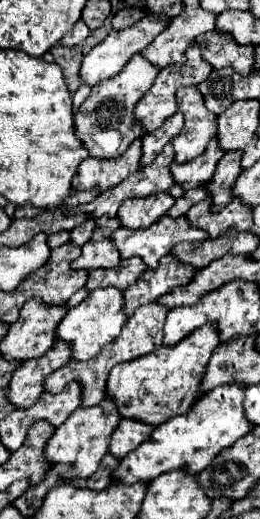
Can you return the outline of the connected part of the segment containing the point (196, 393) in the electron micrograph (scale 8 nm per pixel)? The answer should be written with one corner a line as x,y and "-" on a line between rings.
204,325
186,337
186,341
180,341
176,347
162,345
158,351
148,353
146,357
136,357
122,365
114,365
106,387
108,397
116,401
122,417
152,425
160,425
170,417
184,415
204,393
200,387
202,377
218,343
218,331
214,325

